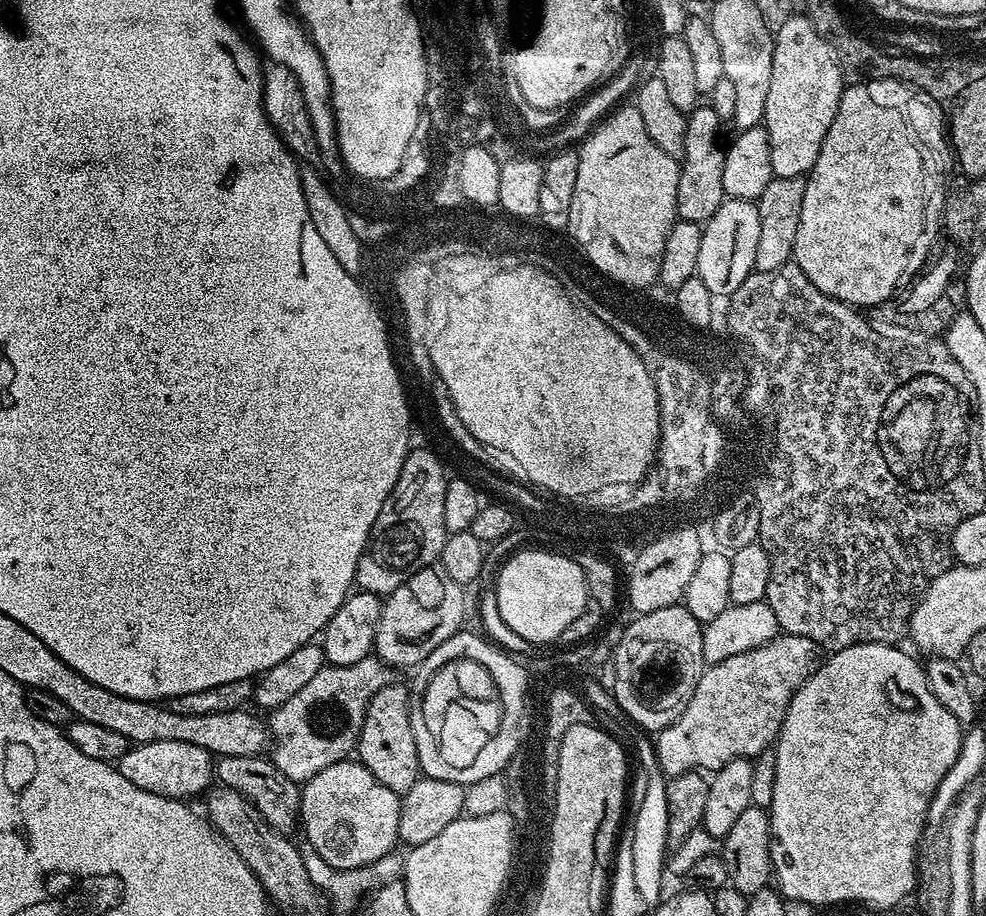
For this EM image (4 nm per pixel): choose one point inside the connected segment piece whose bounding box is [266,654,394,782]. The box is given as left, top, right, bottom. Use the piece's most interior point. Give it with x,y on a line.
316,728

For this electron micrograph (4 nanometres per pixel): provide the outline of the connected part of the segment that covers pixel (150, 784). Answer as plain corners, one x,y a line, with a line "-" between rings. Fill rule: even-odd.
146,742
129,747
120,755
118,767
122,778
130,778
134,786
150,794
169,796
175,800
184,800
207,793
214,784
214,760
202,746
190,742

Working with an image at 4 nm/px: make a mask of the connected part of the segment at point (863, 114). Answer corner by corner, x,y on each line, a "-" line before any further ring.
863,82
849,83
840,95
838,114
834,114
834,122
826,130
818,162
814,162
806,177
806,198
802,198
802,218
792,251
794,262
822,294
860,310
868,310
864,308
872,308
883,300
891,301
892,284
908,264
915,272
920,270
924,263
920,256
904,256
912,248
912,240
920,236
920,228
924,228
924,244
935,245
938,240
932,224
924,224
924,184
912,184
904,146
912,142
912,136
902,126
902,142
898,142
898,116
900,112
892,112
892,108
876,108
872,96
864,92

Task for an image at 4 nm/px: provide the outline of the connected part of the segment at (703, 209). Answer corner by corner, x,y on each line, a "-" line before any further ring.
698,106
692,112
687,113
687,117
686,150
679,161
680,177
678,178
676,214
681,220
703,226
726,199
722,190
722,166
724,165
725,149
725,145
720,144
722,122
718,118
718,114
714,114
711,106

